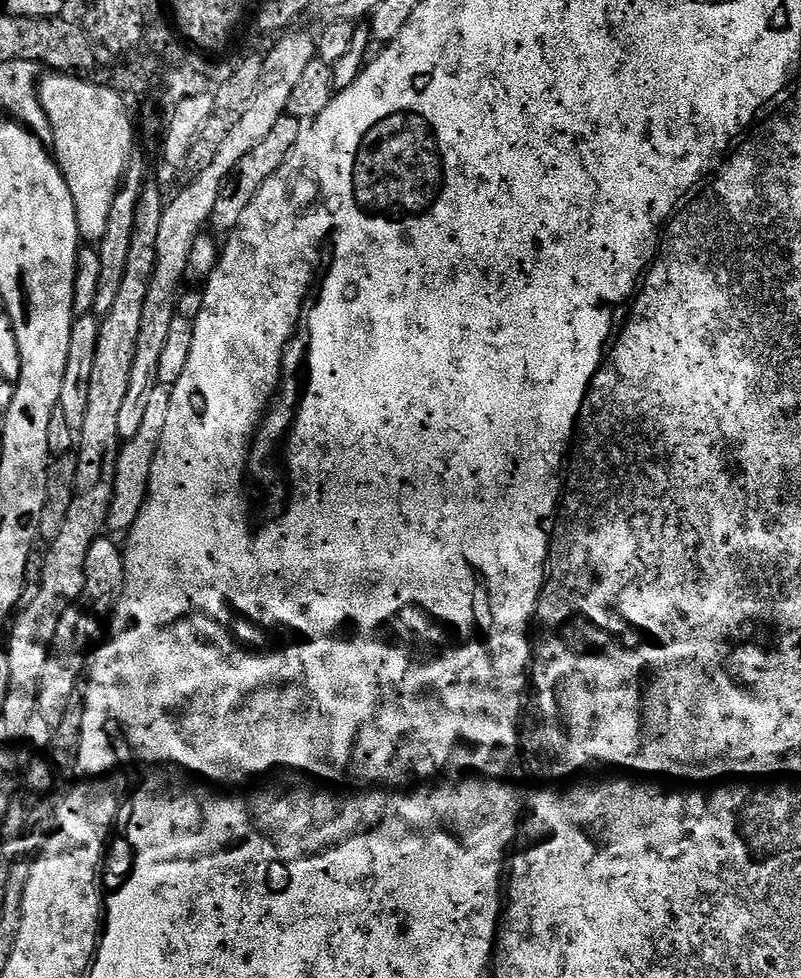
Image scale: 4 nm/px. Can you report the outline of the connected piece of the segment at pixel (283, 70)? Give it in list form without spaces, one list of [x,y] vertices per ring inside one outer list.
[[[289,31],[281,35],[280,40],[264,56],[264,77],[260,83],[258,94],[254,102],[250,102],[250,110],[242,114],[238,126],[230,130],[226,142],[222,142],[222,150],[214,154],[214,162],[206,166],[206,170],[195,173],[192,181],[177,194],[167,201],[162,214],[162,227],[158,230],[158,250],[156,251],[156,265],[152,281],[148,284],[146,294],[146,310],[142,310],[142,334],[138,338],[138,350],[134,358],[134,370],[130,374],[130,390],[126,390],[126,399],[122,402],[122,410],[118,410],[118,434],[121,441],[134,438],[146,415],[146,402],[148,393],[154,387],[158,358],[162,358],[162,346],[166,346],[166,334],[170,334],[170,322],[178,314],[176,303],[180,300],[180,287],[188,276],[188,263],[190,250],[194,250],[194,242],[202,234],[200,228],[207,225],[212,219],[214,202],[218,202],[218,194],[222,190],[224,180],[250,154],[271,128],[276,125],[278,118],[282,118],[288,111],[290,94],[302,78],[302,70],[310,66],[312,60],[318,56],[318,40],[315,35],[308,32]]]

